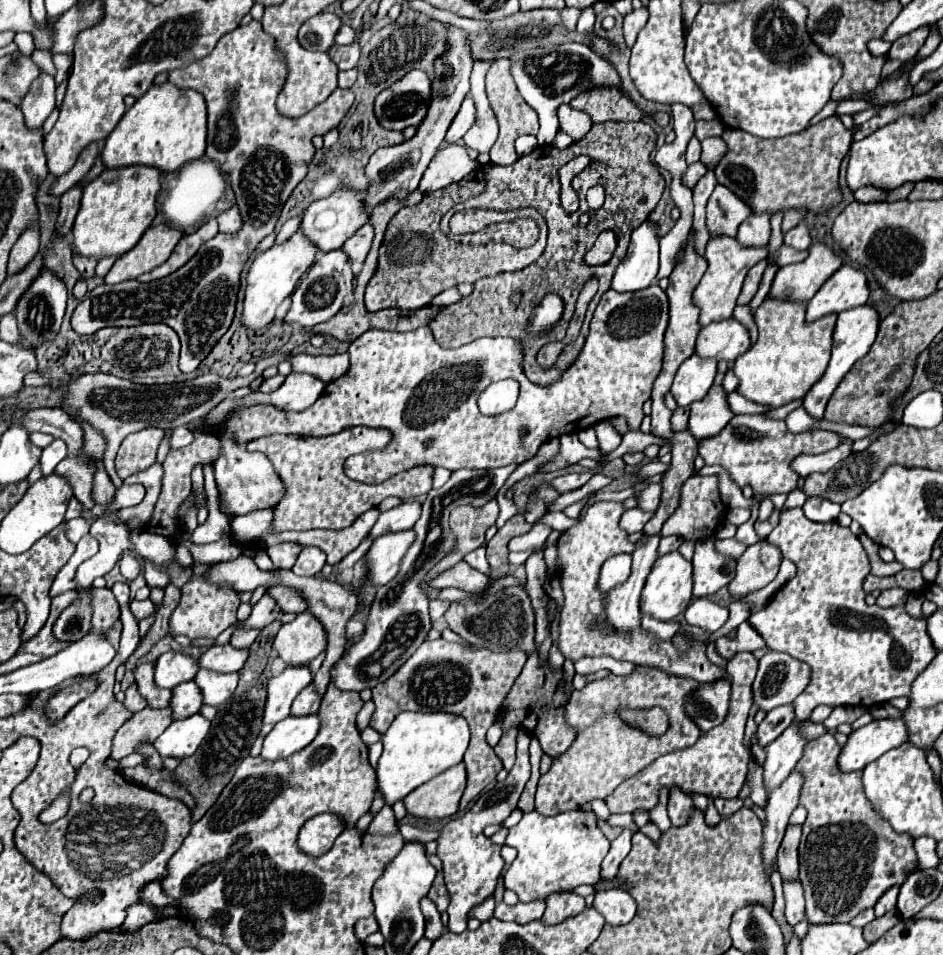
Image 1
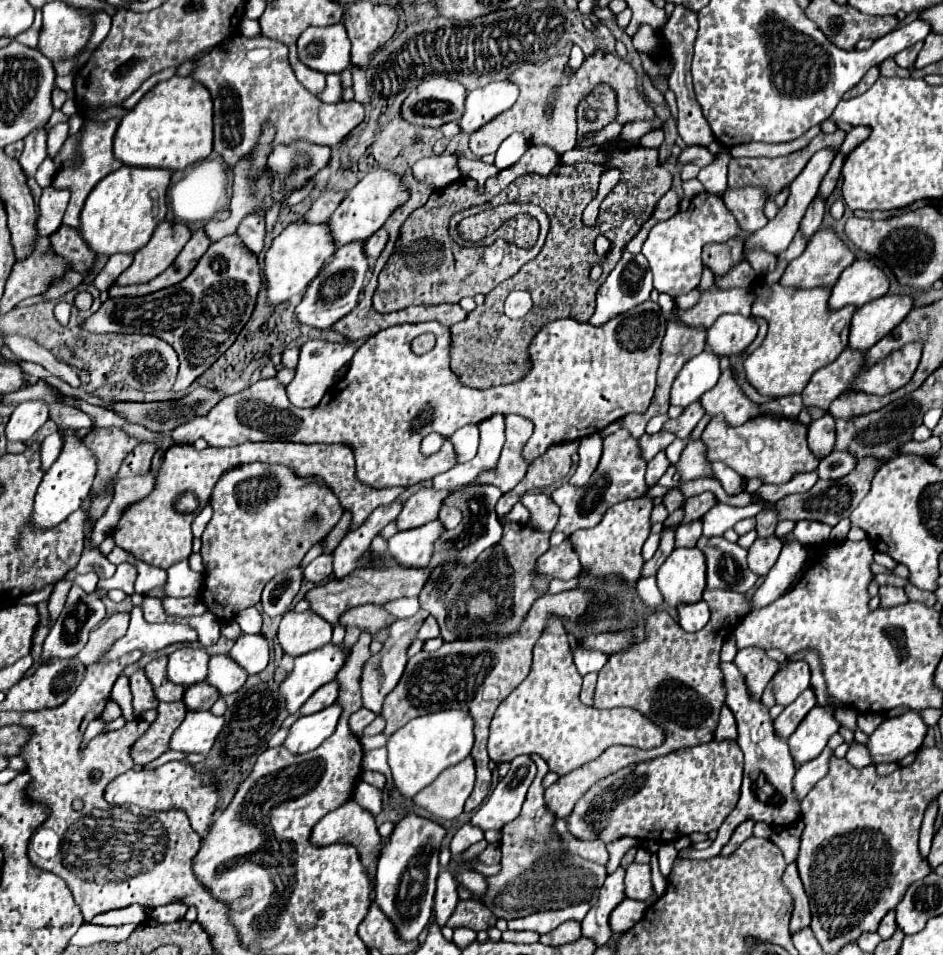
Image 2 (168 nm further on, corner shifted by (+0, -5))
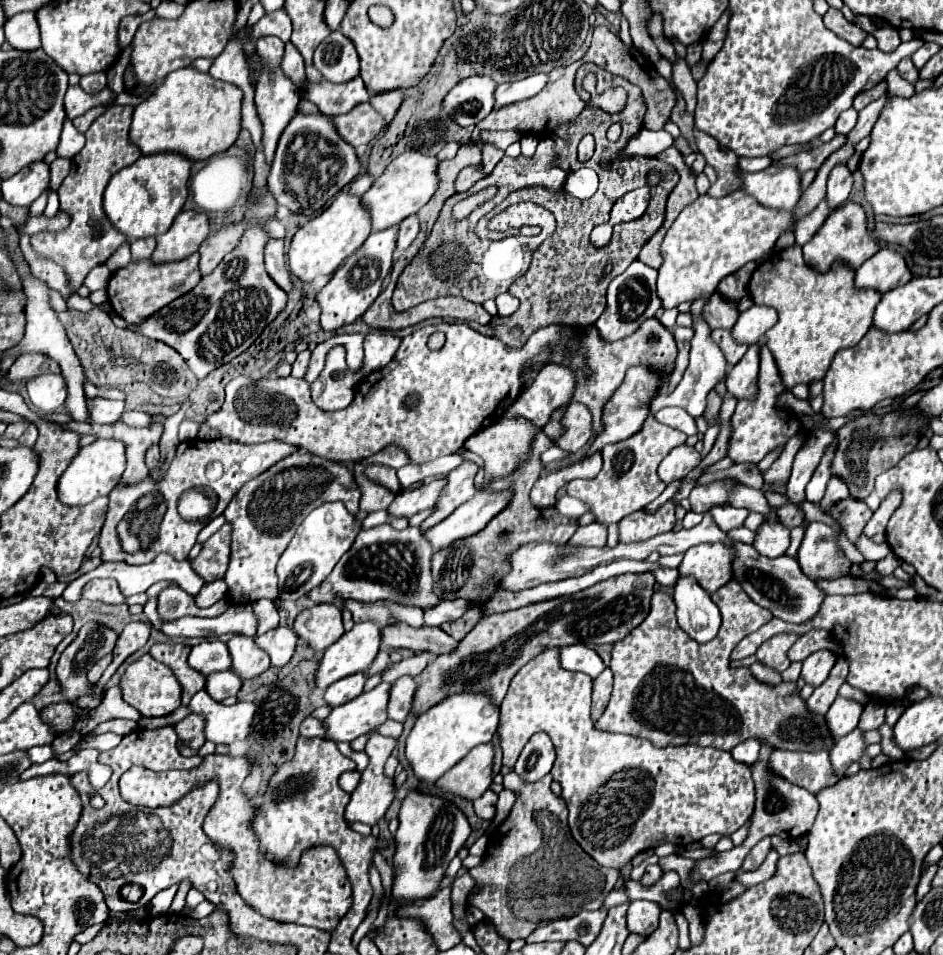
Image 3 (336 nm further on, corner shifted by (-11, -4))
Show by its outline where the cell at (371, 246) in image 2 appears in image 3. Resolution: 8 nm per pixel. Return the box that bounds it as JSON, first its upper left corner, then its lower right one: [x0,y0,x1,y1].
[396,216,420,252]

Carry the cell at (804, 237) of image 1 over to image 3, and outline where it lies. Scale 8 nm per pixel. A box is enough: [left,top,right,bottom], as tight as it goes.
[828,164,854,210]

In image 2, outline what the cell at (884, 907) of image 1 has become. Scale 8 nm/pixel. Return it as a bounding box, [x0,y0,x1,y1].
[877,909,897,939]

